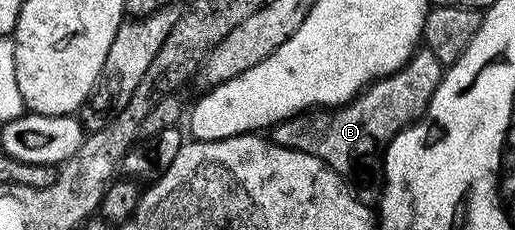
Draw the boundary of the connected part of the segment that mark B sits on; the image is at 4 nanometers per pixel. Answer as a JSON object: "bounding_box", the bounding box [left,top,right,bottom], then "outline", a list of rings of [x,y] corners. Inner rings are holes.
{"bounding_box":[271,49,442,203],"outline":[[[418,49],[401,69],[369,83],[344,106],[314,108],[277,123],[272,127],[271,141],[323,160],[323,164],[352,183],[360,202],[376,203],[383,185],[385,147],[399,131],[413,125],[424,115],[442,77],[441,62],[435,60],[430,50]]]}

